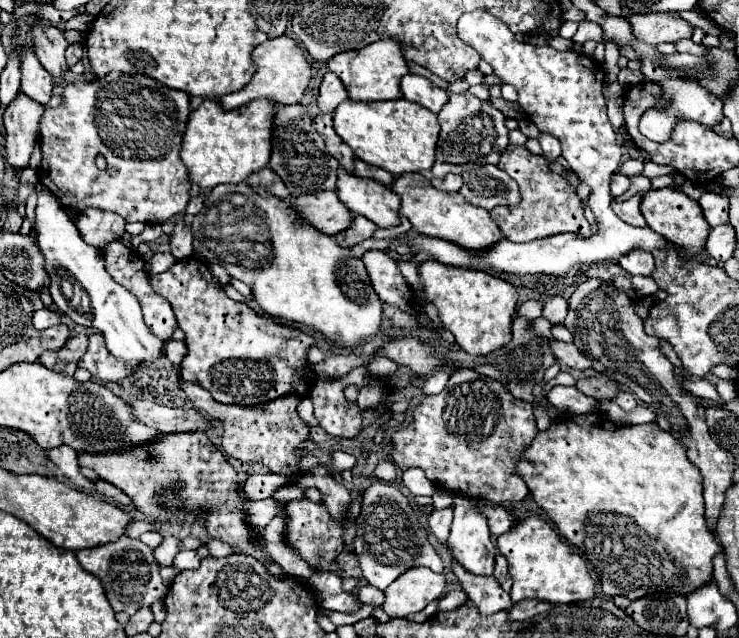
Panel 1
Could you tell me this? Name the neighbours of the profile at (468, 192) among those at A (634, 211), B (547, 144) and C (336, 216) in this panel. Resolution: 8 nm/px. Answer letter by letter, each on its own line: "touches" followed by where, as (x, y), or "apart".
A: apart
B: apart
C: apart

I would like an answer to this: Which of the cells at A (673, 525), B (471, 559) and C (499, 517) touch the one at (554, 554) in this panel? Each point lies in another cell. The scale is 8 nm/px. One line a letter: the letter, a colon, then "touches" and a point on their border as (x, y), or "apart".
A: touches (563, 538)
B: touches (496, 546)
C: touches (508, 530)

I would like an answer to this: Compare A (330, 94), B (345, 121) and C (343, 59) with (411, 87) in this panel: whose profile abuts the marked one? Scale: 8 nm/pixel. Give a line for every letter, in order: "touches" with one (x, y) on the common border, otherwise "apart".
A: apart
B: touches (420, 105)
C: touches (400, 86)

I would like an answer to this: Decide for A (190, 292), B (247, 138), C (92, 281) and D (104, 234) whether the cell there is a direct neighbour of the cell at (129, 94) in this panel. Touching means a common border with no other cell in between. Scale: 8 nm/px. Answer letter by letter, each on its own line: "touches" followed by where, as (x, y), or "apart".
A: touches (184, 257)
B: touches (181, 149)
C: touches (54, 196)
D: touches (105, 209)

